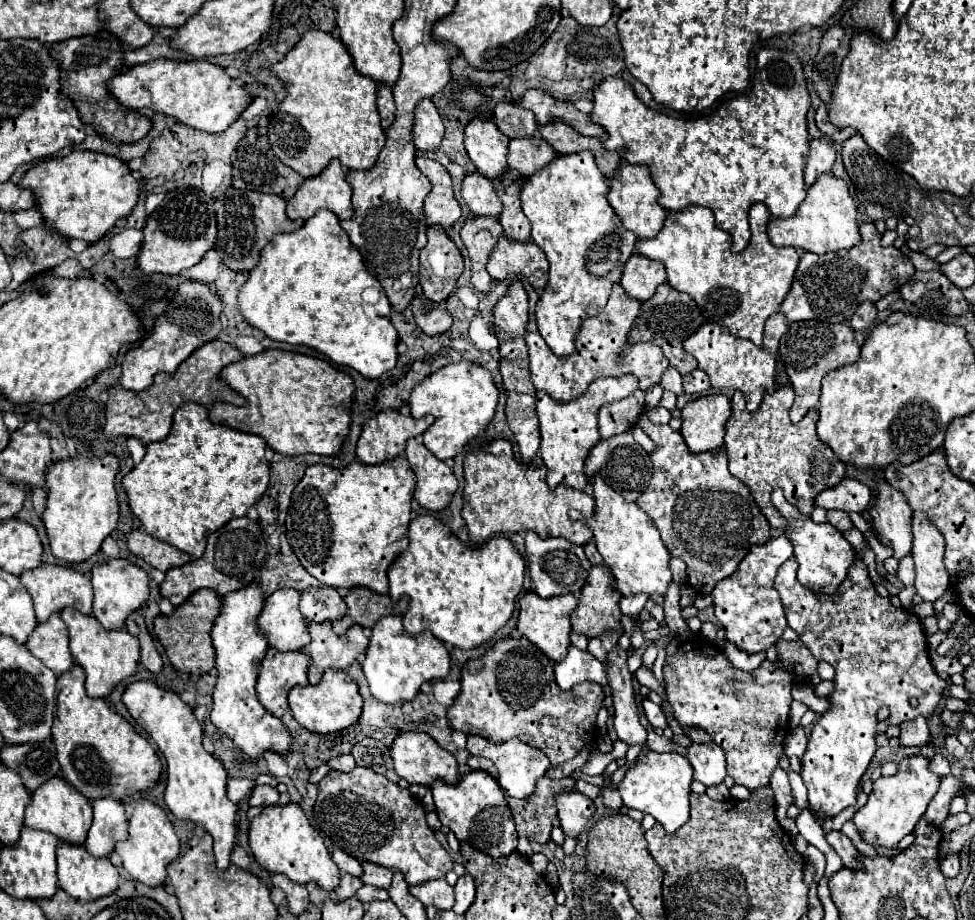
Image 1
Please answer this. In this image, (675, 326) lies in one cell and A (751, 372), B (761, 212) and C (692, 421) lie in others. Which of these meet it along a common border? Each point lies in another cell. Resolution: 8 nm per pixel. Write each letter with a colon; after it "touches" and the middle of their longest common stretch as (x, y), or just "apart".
A: touches (686, 350)
B: touches (690, 297)
C: apart

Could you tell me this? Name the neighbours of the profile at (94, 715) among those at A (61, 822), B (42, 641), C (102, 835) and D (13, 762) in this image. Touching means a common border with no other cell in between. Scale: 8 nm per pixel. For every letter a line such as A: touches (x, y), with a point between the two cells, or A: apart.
A: touches (74, 787)
B: touches (66, 670)
C: touches (107, 795)
D: touches (55, 754)

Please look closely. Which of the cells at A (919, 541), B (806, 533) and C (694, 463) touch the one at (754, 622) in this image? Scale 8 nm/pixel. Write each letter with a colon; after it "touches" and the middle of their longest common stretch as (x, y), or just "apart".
A: apart
B: touches (790, 542)
C: touches (740, 562)

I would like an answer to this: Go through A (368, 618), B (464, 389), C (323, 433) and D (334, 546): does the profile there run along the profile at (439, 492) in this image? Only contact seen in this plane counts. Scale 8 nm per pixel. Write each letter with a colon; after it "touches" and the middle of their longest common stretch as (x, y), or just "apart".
A: apart
B: touches (430, 450)
C: apart
D: touches (413, 472)

